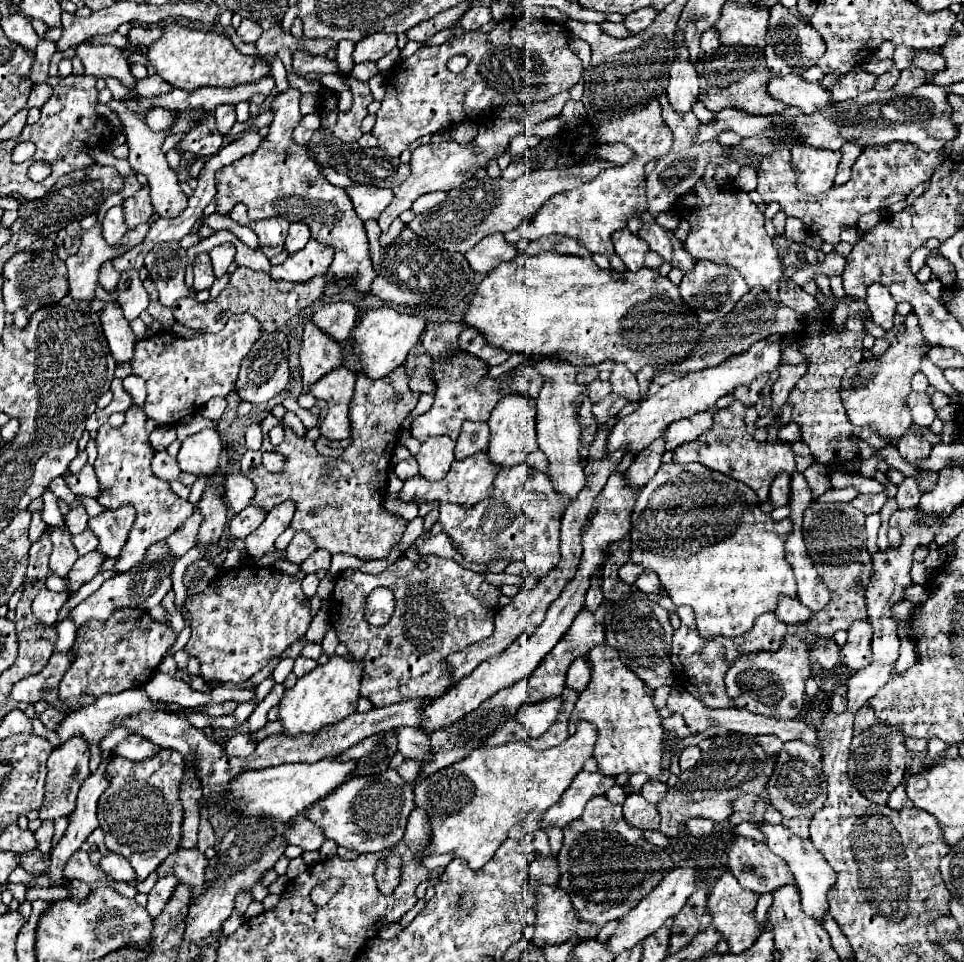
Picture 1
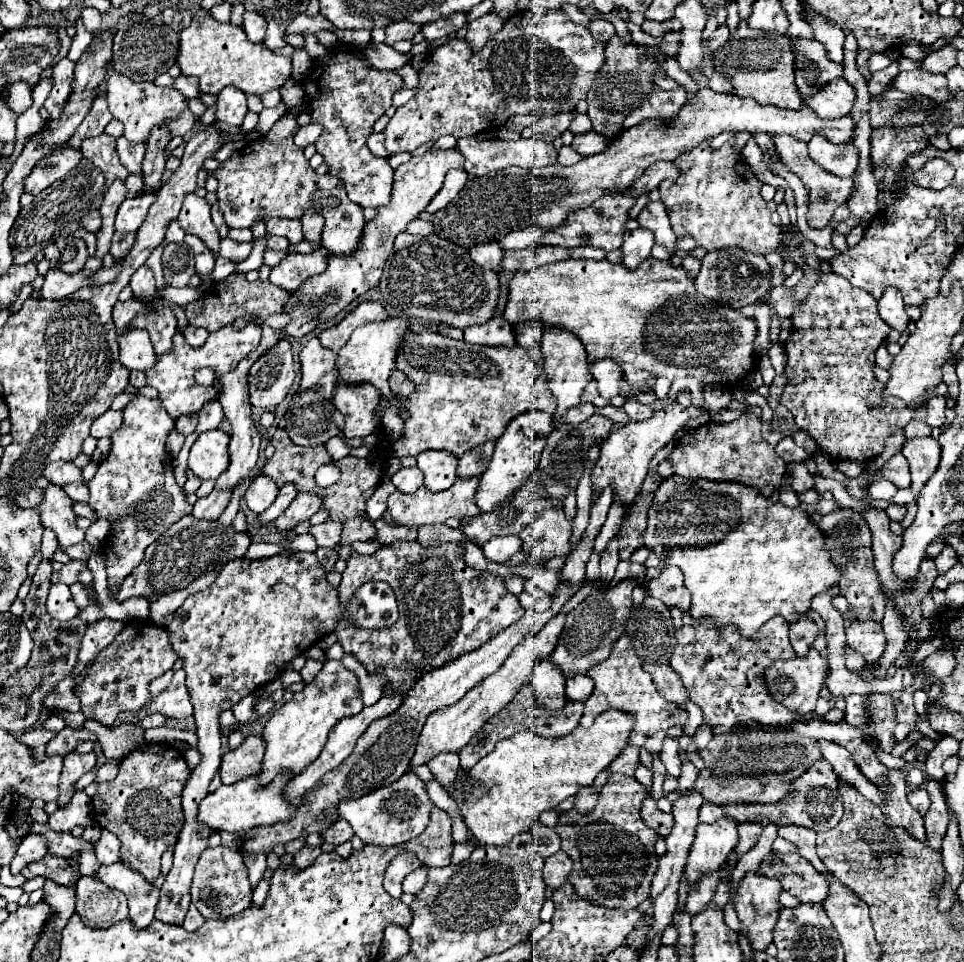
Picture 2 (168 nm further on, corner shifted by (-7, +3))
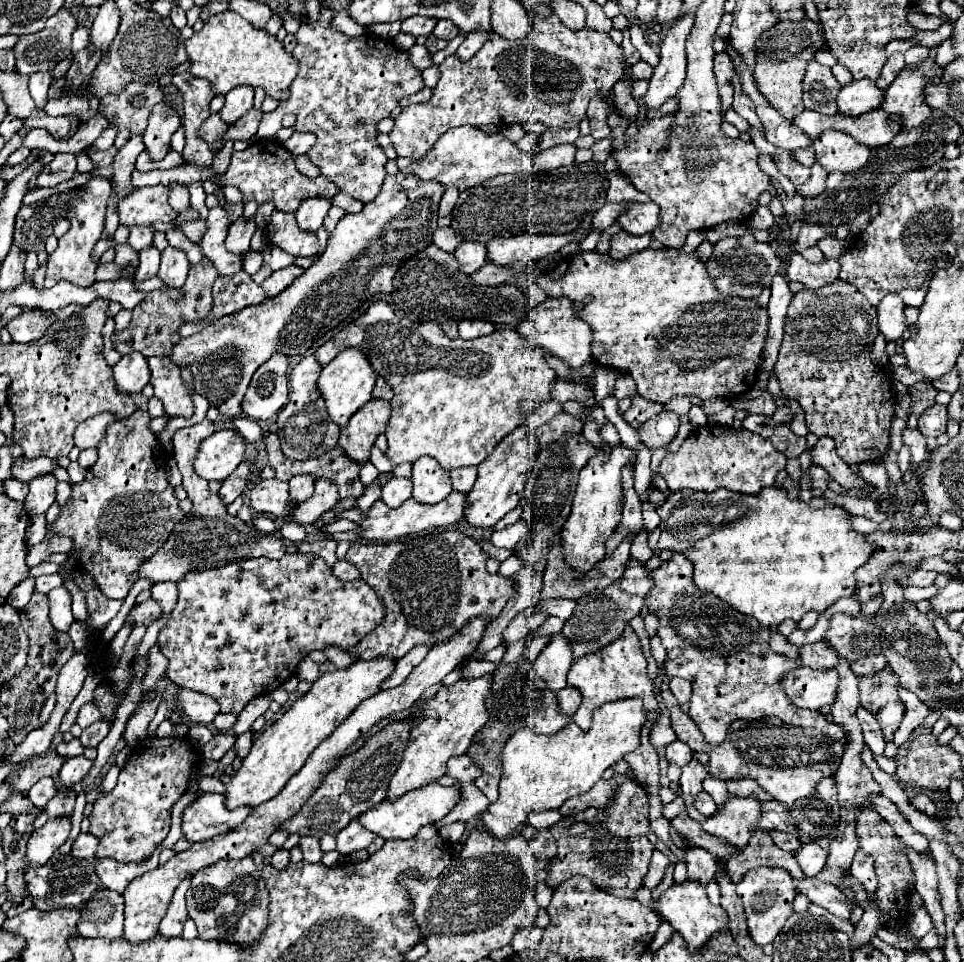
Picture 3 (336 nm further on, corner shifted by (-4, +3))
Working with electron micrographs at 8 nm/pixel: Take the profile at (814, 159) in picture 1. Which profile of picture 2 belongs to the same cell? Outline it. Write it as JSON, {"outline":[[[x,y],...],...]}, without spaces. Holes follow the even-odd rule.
{"outline":[[[820,135],[808,141],[808,153],[816,165],[836,177],[852,177],[858,165],[858,149],[852,143],[834,145]]]}

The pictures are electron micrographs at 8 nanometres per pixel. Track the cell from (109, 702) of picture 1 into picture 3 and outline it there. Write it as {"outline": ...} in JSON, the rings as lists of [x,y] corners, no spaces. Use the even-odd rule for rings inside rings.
{"outline":[[[177,687],[175,691],[177,699],[179,699],[179,709],[183,711],[183,715],[191,721],[191,723],[201,723],[201,725],[209,725],[219,713],[221,707],[215,699],[195,693],[195,691],[187,691],[183,687]]]}

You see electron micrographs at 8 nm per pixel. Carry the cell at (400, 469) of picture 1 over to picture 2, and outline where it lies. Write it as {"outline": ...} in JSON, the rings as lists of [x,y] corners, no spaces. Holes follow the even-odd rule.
{"outline":[[[408,467],[408,469],[400,469],[398,473],[394,473],[390,477],[390,481],[394,483],[394,487],[402,493],[414,493],[416,489],[422,487],[424,483],[424,475],[418,467]]]}

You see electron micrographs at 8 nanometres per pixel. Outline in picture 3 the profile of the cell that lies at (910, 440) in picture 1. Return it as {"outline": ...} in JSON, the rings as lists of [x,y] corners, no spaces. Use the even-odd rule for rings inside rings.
{"outline":[[[925,381],[925,383],[915,383],[913,387],[909,387],[909,391],[913,393],[913,403],[907,425],[909,425],[911,429],[917,429],[917,419],[919,419],[920,415],[926,409],[935,404],[935,397],[938,391],[935,390],[935,387],[933,387],[929,381]]]}

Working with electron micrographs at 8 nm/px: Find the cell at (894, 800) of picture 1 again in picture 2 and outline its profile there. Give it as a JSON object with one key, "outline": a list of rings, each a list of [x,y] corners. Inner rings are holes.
{"outline":[[[918,787],[918,789],[912,789],[912,791],[908,793],[908,803],[910,803],[916,811],[920,811],[920,815],[924,815],[924,813],[928,811],[928,807],[930,807],[930,797],[928,797],[926,789]]]}

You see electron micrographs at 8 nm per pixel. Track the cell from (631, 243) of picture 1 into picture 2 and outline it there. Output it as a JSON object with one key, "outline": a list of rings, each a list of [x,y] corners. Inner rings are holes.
{"outline":[[[634,229],[634,231],[626,231],[626,239],[622,245],[622,263],[628,269],[636,269],[642,261],[646,261],[650,257],[650,249],[654,245],[654,235],[652,231],[646,229]]]}

